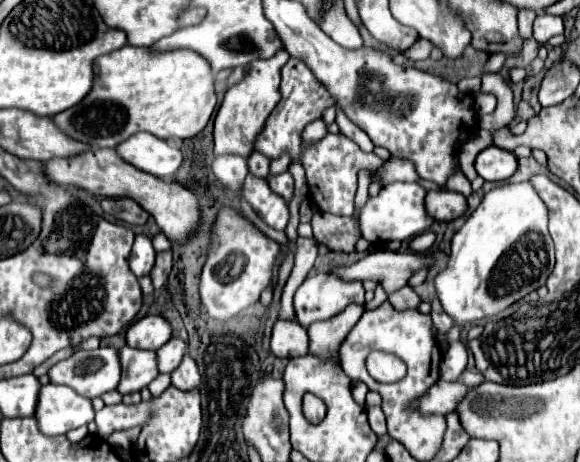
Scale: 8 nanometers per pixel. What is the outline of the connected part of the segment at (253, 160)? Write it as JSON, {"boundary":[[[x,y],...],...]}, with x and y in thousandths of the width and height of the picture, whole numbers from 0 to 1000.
{"boundary":[[[434,331],[434,340],[428,340],[428,370],[434,379],[445,379],[445,383],[459,383],[462,379],[462,366],[466,361],[466,348],[462,340],[455,340],[452,331]]]}

